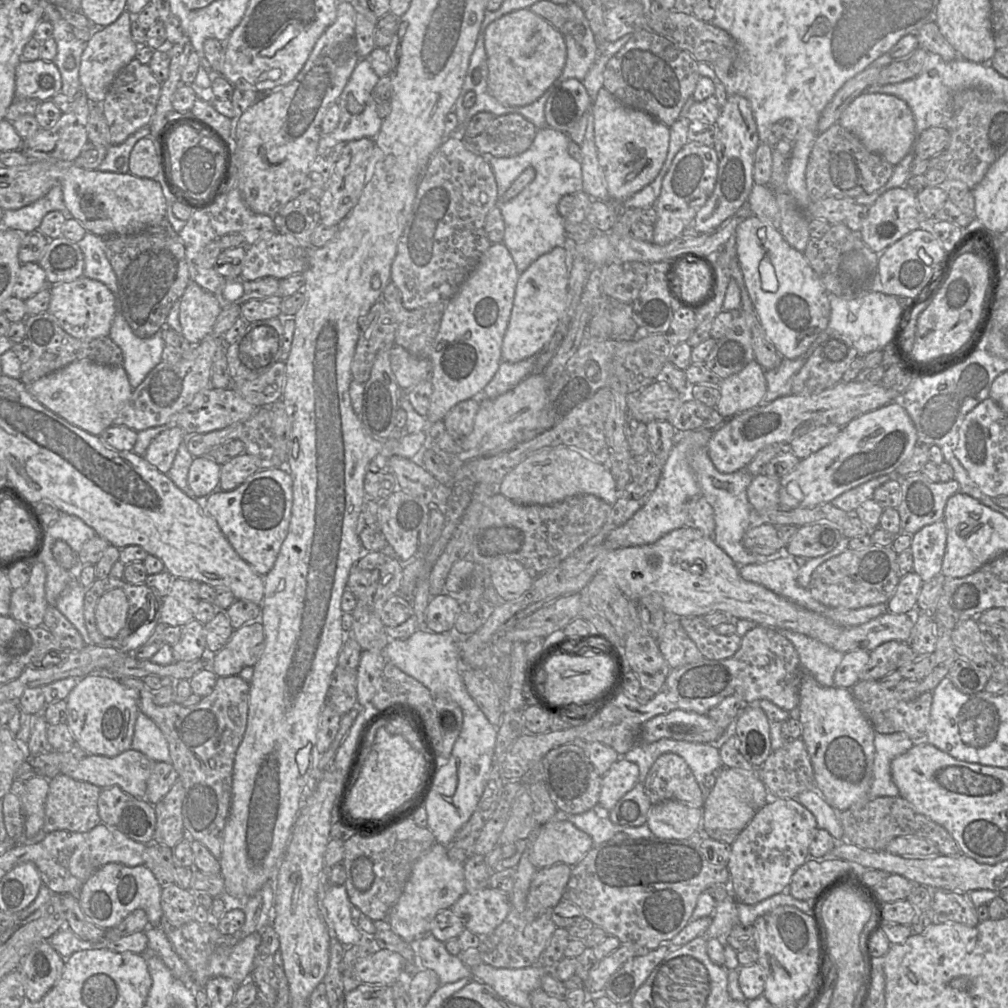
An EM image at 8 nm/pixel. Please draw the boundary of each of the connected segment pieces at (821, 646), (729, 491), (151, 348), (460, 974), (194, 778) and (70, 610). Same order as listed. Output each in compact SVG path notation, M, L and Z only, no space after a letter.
M779 630L795 647L803 673L812 675L824 687L835 687L834 673L841 663L844 653L826 644L791 630Z
M706 448L694 449L690 453L690 466L701 488L702 496L706 498L714 511L715 544L738 566L764 563L776 559L774 555L763 556L752 554L748 552L742 544L745 532L755 521L755 513L747 497L747 488L754 476L752 476L746 468L730 474L719 472L711 462Z
M116 312L109 338L123 353L122 367L127 373L132 389L136 388L148 373L162 362L161 355L166 345L161 330L150 338L139 338L133 333L121 312Z
M431 933L411 944L415 944L419 967L435 971L441 985L472 976L472 970L460 956L450 954L445 943Z
M238 675L221 676L221 677L217 677L216 683L214 685L212 692L204 697L201 697L201 700L195 705L186 707L181 704L173 702L168 705L159 706L153 702L152 700L153 692L145 685L142 679L137 677L130 677L130 676L117 678L117 679L119 679L120 683L125 685L132 691L132 693L136 698L136 704L138 706L138 710L143 714L145 714L147 717L149 717L157 725L157 727L161 730L165 739L167 740L170 758L171 758L171 764L178 774L178 780L181 781L184 787L182 816L183 816L183 824L184 824L186 834L190 839L196 840L202 843L211 852L211 854L218 860L221 857L221 853L222 853L222 834L223 834L223 830L230 811L234 759L235 759L238 746L242 741L244 732L246 730L246 725L247 725L248 704L249 704L249 684Z
M74 579L56 602L56 608L76 627L85 644L92 644L84 619L86 589Z

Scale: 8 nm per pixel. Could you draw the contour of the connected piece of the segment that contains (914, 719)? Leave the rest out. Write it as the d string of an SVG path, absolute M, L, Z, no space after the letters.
M868 680L858 681L851 688L851 693L875 732L881 734L903 732L914 742L924 741L933 700L931 691L919 695L914 700L904 701L895 695L893 689L884 688L878 681Z

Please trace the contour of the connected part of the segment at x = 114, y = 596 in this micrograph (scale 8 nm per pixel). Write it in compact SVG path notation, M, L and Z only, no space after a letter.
M121 588L104 592L98 599L95 618L98 630L106 638L115 638L126 624L129 605Z

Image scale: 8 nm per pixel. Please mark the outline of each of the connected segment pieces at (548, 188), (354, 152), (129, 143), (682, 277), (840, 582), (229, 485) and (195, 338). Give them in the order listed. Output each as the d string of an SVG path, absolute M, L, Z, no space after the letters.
M545 126L537 130L531 146L514 157L481 156L489 163L496 180L499 198L528 167L533 167L536 176L516 197L506 203L498 203L503 216L505 233L502 243L509 250L517 271L522 274L540 256L566 243L564 218L558 212L560 199L567 194L582 190L582 167L568 152L570 138L567 133Z
M372 138L349 141L345 145L333 169L329 183L322 197L319 199L320 223L340 227L342 221L356 206L366 185L365 179L370 175L367 172L367 167L371 157L374 155L375 146L375 140Z
M148 126L136 131L122 144L108 146L106 157L96 170L117 174L128 173L131 151L140 139L146 137L150 137L150 128Z
M679 262L673 267L679 281L679 293L688 300L699 299L707 290L709 272L703 263Z
M892 546L847 548L815 569L808 589L815 600L830 608L859 609L887 603L901 579L897 556Z
M242 453L221 465L219 489L233 490L261 469L262 462L259 457Z
M193 281L180 298L181 335L192 345L199 344L212 332L222 308L215 295Z

